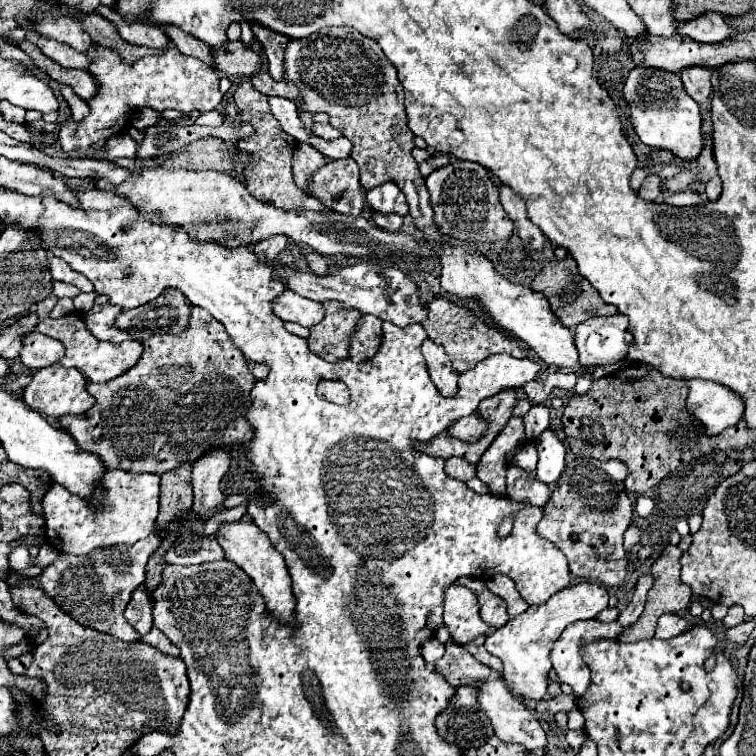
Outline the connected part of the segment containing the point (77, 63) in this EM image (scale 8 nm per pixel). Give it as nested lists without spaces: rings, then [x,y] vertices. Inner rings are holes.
[[[28,28],[26,38],[28,38],[32,44],[36,44],[36,46],[42,50],[42,54],[46,54],[50,60],[58,62],[58,64],[64,66],[64,68],[84,70],[84,68],[90,64],[90,60],[88,60],[86,54],[78,54],[78,52],[72,50],[68,44],[60,44],[60,42],[56,42],[56,40],[38,36],[36,30],[32,30],[32,28]]]

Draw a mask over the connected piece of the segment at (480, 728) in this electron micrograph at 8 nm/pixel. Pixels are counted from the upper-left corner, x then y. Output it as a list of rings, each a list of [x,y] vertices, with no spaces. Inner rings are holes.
[[[474,686],[456,688],[456,694],[450,700],[450,706],[438,716],[436,726],[440,736],[460,746],[462,750],[482,746],[494,734],[494,728],[488,716],[476,704]]]

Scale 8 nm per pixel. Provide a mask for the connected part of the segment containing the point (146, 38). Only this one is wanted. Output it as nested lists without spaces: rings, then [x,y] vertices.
[[[98,6],[96,10],[100,16],[104,16],[106,20],[110,20],[112,24],[116,24],[118,34],[128,42],[128,44],[136,44],[136,46],[148,46],[148,48],[168,48],[168,36],[164,34],[164,30],[156,24],[150,22],[124,22],[120,18],[120,14],[116,14],[114,8],[110,6]]]

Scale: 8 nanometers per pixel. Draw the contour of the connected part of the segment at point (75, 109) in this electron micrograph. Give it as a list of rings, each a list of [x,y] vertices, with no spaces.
[[[60,84],[60,90],[62,90],[62,96],[64,96],[64,100],[68,102],[68,106],[70,106],[70,110],[72,110],[74,120],[82,120],[82,118],[90,112],[90,108],[86,106],[86,102],[80,100],[80,98],[78,98],[68,86],[64,86],[64,84]]]

